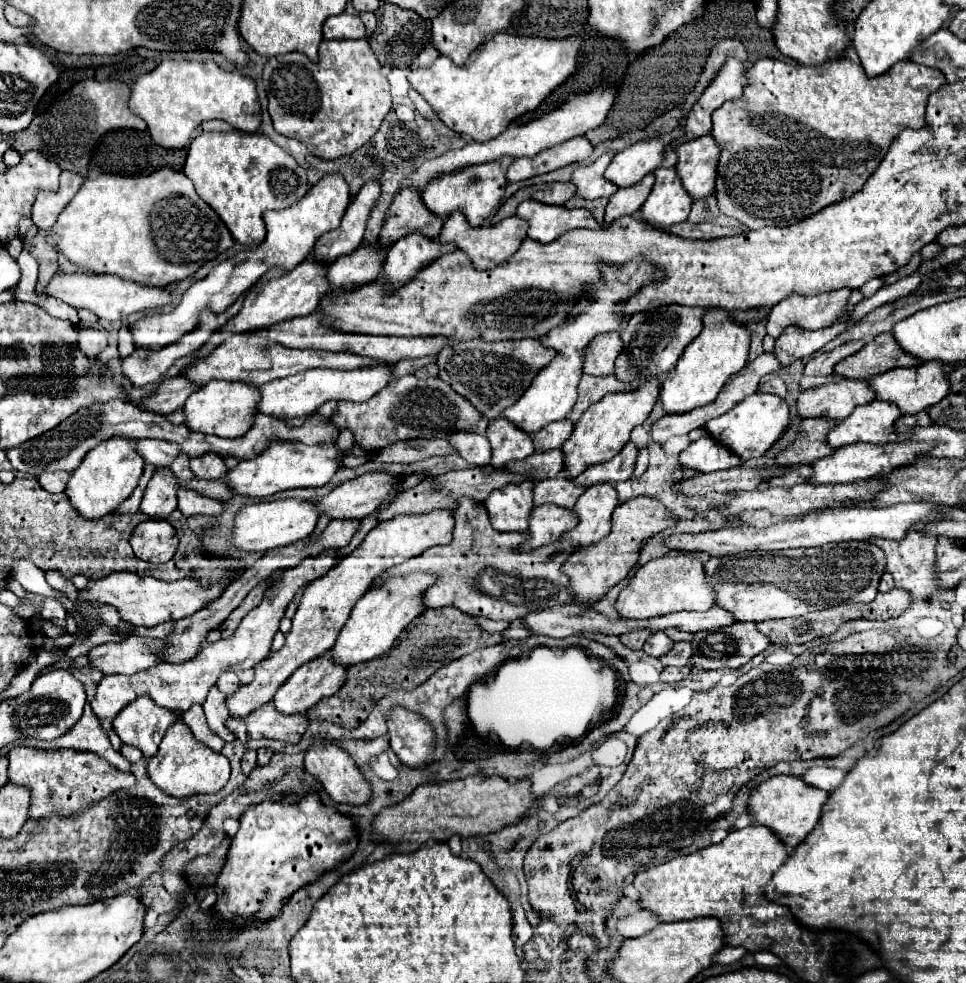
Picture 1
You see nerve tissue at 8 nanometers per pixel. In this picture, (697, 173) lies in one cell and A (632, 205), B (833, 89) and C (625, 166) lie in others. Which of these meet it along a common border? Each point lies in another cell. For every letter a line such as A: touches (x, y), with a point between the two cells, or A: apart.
A: apart
B: touches (716, 160)
C: touches (676, 157)

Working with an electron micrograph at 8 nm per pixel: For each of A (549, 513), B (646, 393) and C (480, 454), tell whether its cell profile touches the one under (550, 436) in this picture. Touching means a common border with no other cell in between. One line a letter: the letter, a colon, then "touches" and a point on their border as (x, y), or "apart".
A: apart
B: touches (569, 436)
C: apart

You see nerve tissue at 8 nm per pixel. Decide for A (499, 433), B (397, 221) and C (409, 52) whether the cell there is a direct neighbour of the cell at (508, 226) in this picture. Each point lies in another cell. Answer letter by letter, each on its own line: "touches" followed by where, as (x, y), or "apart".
A: apart
B: touches (441, 229)
C: apart

